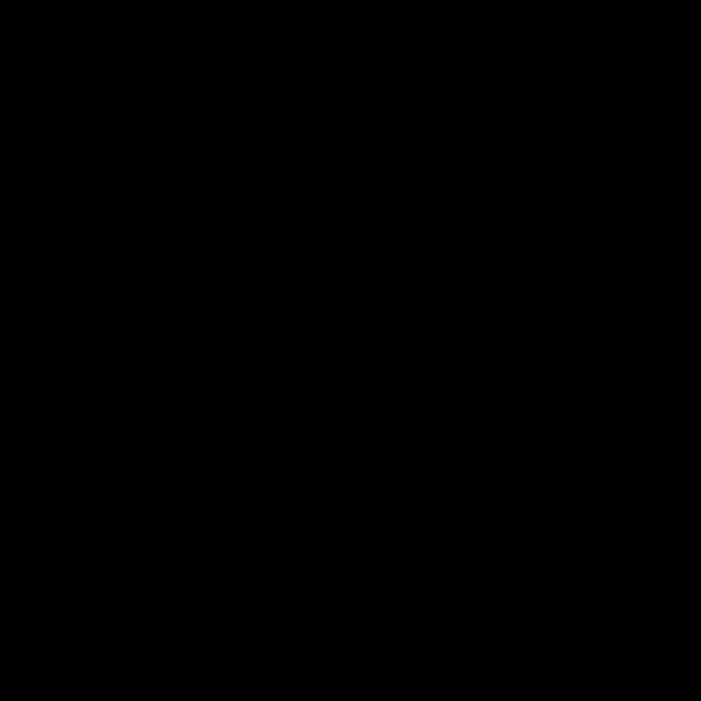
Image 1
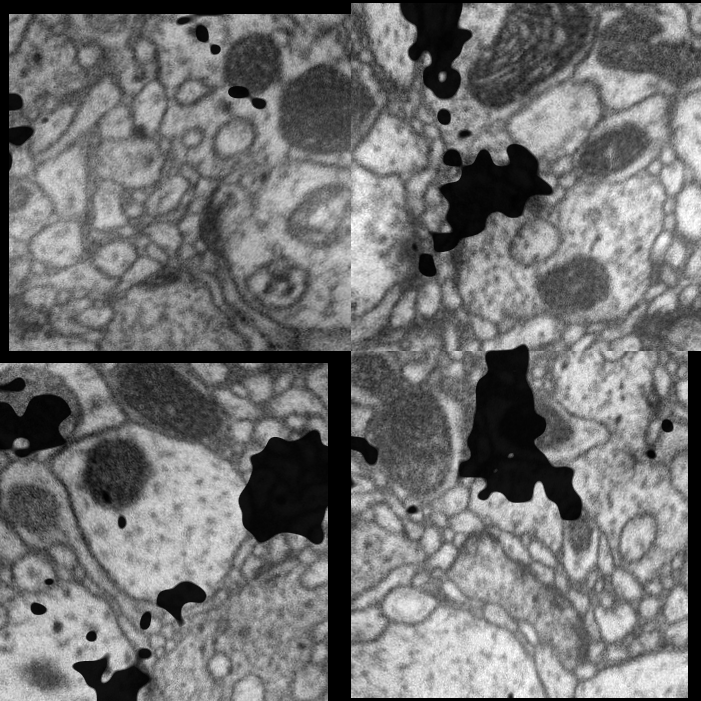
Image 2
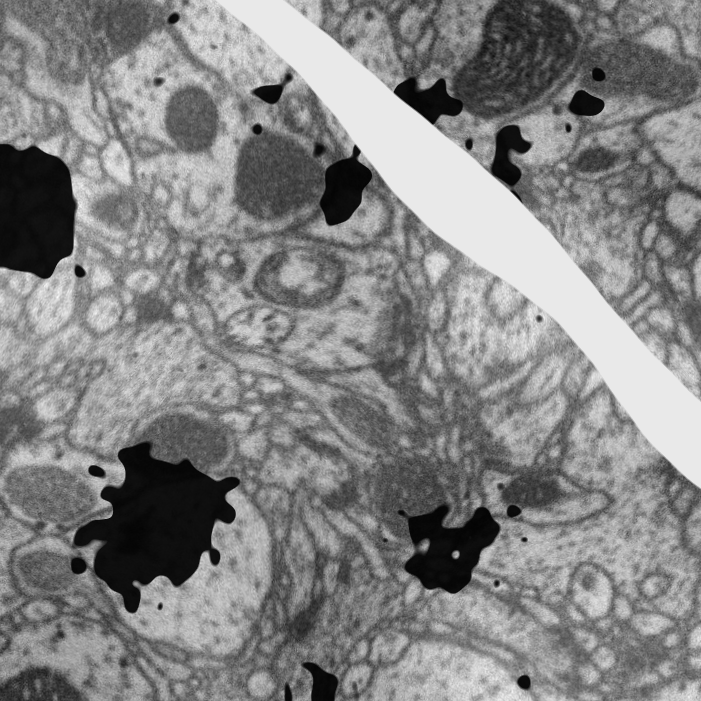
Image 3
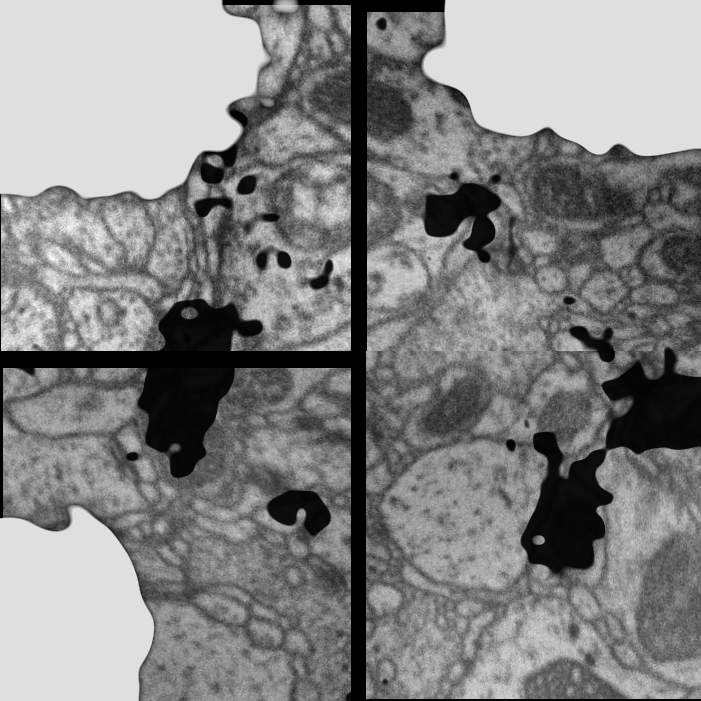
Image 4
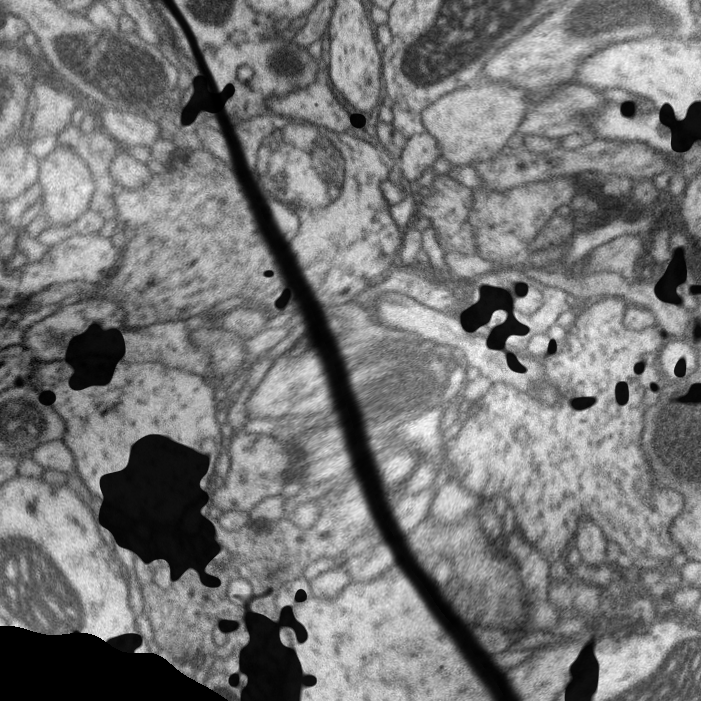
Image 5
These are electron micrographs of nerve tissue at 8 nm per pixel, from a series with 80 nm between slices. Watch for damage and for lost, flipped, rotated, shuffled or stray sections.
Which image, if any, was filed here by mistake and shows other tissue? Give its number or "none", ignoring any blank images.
none

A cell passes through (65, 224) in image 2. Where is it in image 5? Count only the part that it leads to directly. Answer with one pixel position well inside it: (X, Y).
(67, 186)

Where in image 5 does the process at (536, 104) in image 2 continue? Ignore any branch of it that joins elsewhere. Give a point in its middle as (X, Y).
(466, 125)

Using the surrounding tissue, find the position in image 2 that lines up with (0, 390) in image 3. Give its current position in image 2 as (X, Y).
(27, 305)

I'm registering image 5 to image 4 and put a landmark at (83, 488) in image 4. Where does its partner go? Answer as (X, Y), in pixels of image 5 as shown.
(505, 448)

